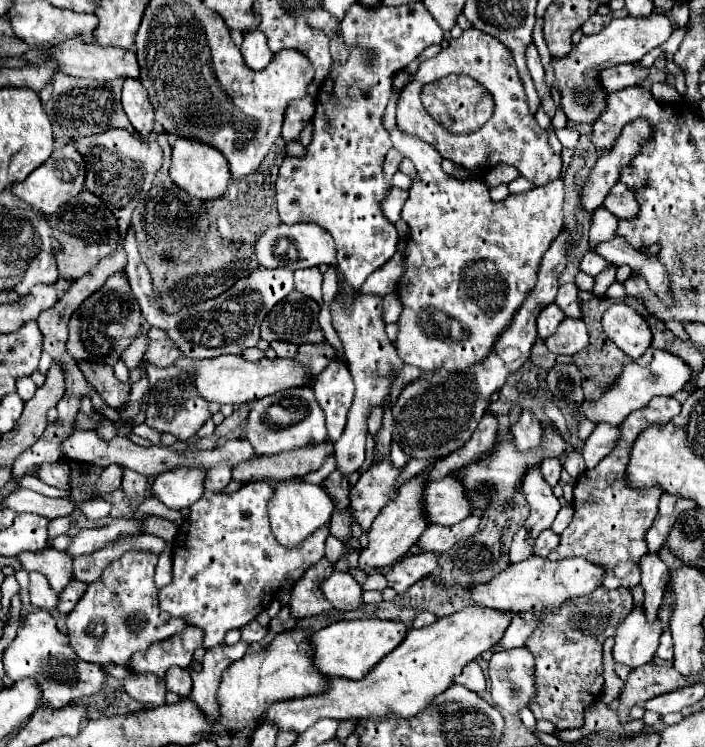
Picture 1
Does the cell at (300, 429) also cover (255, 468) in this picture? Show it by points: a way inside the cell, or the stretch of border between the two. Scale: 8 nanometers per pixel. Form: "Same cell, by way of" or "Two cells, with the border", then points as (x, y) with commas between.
Two cells, with the border (256, 455), (268, 456), (278, 454), (279, 452), (291, 451), (298, 447), (305, 447), (306, 445), (312, 443), (322, 442), (327, 438)

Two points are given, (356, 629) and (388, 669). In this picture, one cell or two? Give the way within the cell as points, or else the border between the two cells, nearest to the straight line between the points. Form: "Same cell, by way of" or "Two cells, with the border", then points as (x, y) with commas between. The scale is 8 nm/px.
Two cells, with the border (362, 680), (377, 667), (377, 664), (381, 663), (381, 660), (385, 659), (385, 656), (389, 655), (389, 652), (396, 651), (397, 646), (403, 643)

